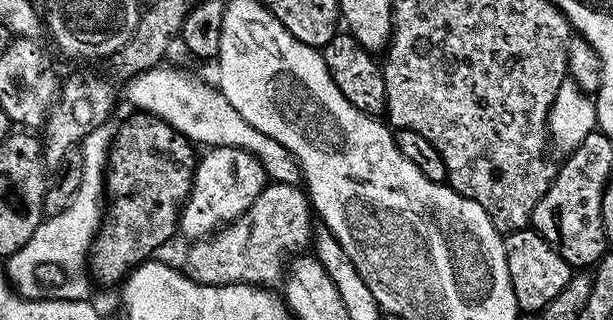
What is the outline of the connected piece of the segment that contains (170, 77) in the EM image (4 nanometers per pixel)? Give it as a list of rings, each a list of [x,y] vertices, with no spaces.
[[[165,67],[148,68],[145,72],[128,77],[129,85],[125,88],[125,96],[134,104],[132,106],[134,109],[165,120],[194,145],[205,144],[204,146],[210,149],[239,147],[241,150],[249,151],[265,167],[270,181],[278,184],[302,183],[301,166],[297,159],[283,145],[275,142],[275,138],[263,134],[263,130],[255,130],[255,126],[251,126],[251,122],[247,122],[247,118],[243,118],[239,110],[231,106],[231,102],[227,102],[220,87],[213,85],[212,88],[211,85],[196,80],[189,72]]]

